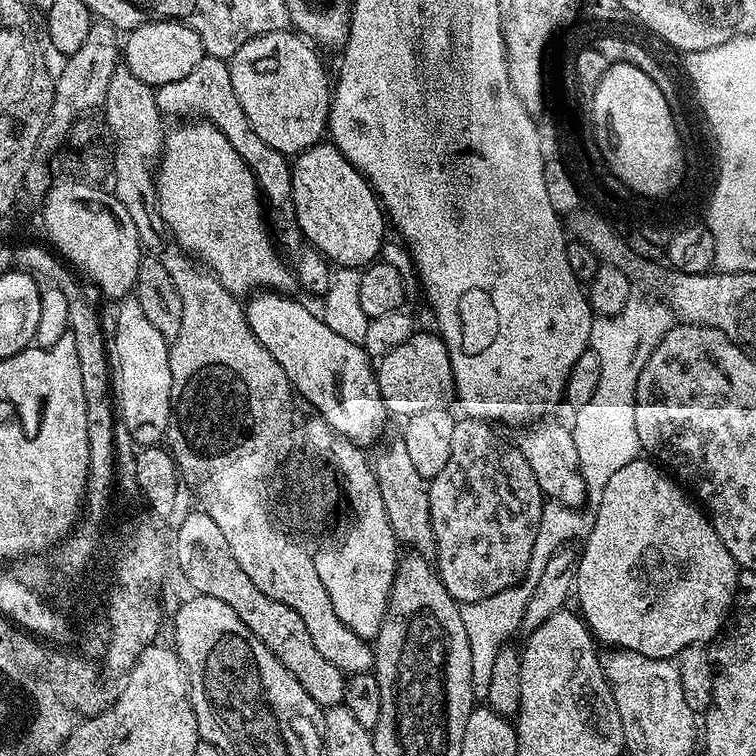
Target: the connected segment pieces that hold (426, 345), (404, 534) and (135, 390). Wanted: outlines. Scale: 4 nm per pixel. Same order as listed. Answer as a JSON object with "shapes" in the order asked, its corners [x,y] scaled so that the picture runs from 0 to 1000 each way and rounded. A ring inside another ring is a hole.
{"shapes":[[[[552,438],[532,458],[501,472],[496,483],[497,504],[505,532],[520,552],[538,553],[550,548],[563,548],[566,542],[579,542],[599,528],[603,512],[598,499],[598,485],[587,451],[570,438]]],[[[533,579],[507,587],[496,594],[497,604],[493,602],[489,612],[500,632],[500,649],[505,653],[505,664],[511,668],[511,685],[516,685],[516,701],[521,701],[525,716],[533,724],[536,720],[540,728],[549,728],[556,733],[570,731],[574,721],[569,696],[567,636],[561,635],[558,627],[553,627],[550,618],[542,612],[542,601],[537,597]]],[[[179,394],[157,398],[155,407],[159,409],[153,413],[153,430],[146,434],[143,456],[146,519],[161,557],[163,570],[165,566],[175,575],[180,590],[206,590],[221,578],[225,558],[225,455],[193,422],[188,405],[183,405]]]]}

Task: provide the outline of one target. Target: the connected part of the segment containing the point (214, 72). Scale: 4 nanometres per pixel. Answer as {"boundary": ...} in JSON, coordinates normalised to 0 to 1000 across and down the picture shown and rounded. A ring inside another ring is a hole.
{"boundary":[[[270,73],[267,82],[246,98],[246,103],[235,103],[235,108],[220,108],[205,118],[209,146],[218,155],[238,153],[245,148],[249,156],[269,156],[282,164],[320,206],[324,216],[333,222],[339,241],[344,245],[348,263],[365,275],[380,276],[386,269],[386,224],[382,208],[374,206],[368,198],[352,193],[341,177],[325,161],[325,151],[320,151],[320,140],[315,140],[315,130],[310,124],[310,114],[304,114],[304,93],[302,79],[290,79],[282,74]]]}

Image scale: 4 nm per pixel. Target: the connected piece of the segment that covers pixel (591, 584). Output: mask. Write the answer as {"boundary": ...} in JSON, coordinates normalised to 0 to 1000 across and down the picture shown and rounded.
{"boundary":[[[843,606],[833,616],[823,616],[802,638],[802,648],[796,648],[796,659],[786,672],[786,696],[771,716],[772,725],[767,730],[767,747],[762,751],[761,792],[767,792],[766,813],[783,835],[784,843],[795,853],[806,852],[806,858],[843,862],[857,872],[888,873],[899,866],[902,858],[914,852],[935,853],[951,843],[968,808],[974,791],[974,763],[976,747],[974,739],[960,728],[955,712],[944,701],[942,689],[929,676],[925,665],[882,623],[874,622],[861,607]]]}

